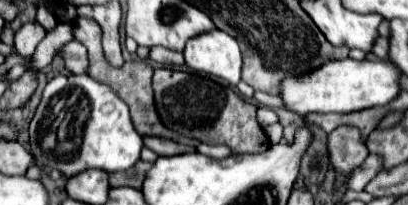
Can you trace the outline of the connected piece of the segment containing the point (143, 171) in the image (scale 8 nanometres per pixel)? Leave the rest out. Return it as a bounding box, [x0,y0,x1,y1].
[109,161,151,189]

